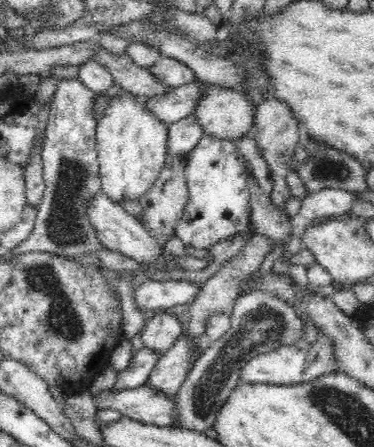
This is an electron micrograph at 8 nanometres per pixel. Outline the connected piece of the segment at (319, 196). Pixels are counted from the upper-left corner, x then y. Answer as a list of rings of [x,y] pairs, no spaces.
[[[321,189],[308,193],[301,200],[301,207],[292,219],[292,231],[296,237],[302,237],[310,225],[326,221],[335,215],[349,213],[356,201],[351,191],[344,189]]]

